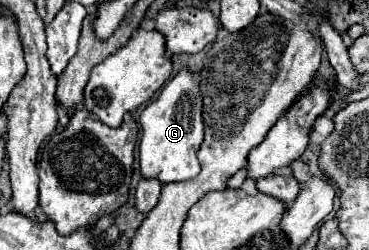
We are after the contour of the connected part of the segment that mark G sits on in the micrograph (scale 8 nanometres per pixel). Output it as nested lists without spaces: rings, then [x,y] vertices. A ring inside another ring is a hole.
[[[184,67],[174,79],[170,79],[160,95],[142,111],[140,125],[142,125],[142,141],[140,141],[140,171],[142,177],[154,177],[162,183],[172,181],[188,181],[198,177],[200,173],[200,161],[198,161],[198,149],[204,141],[204,123],[202,123],[202,95],[200,95],[200,81],[196,81],[196,73]]]

